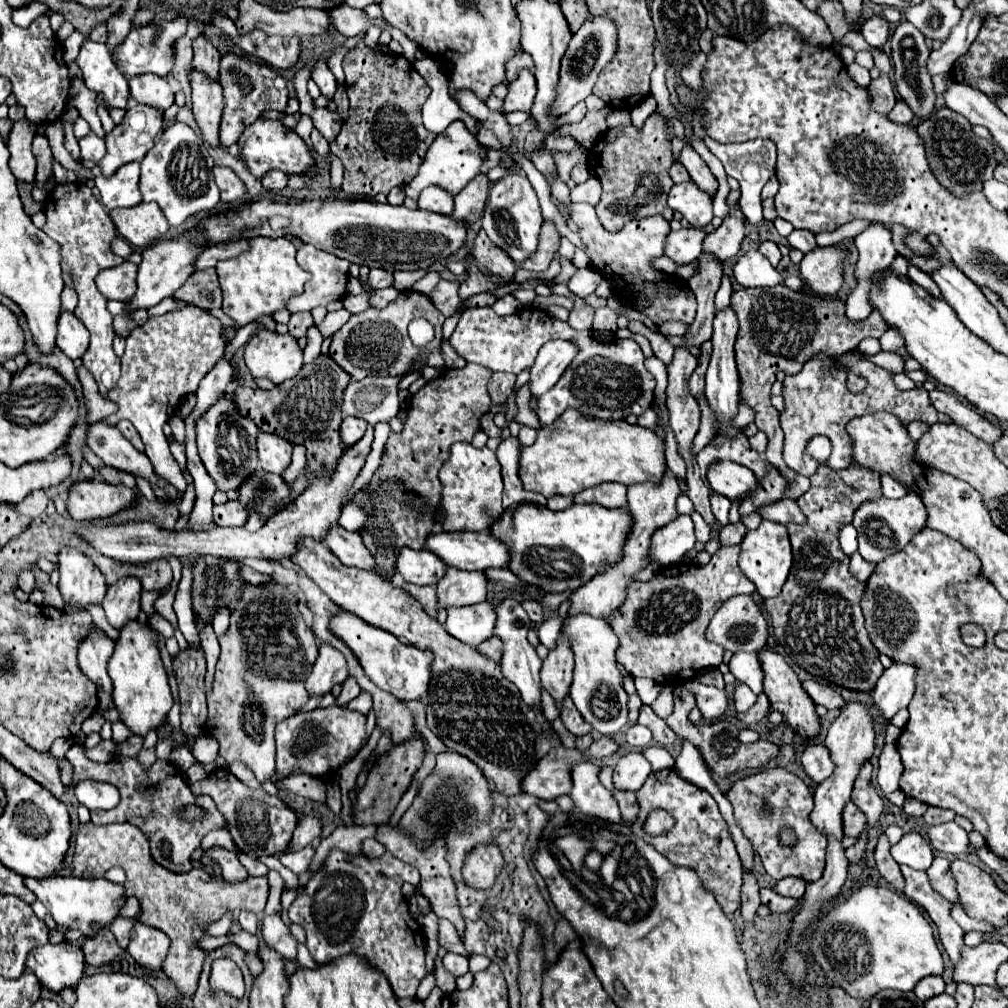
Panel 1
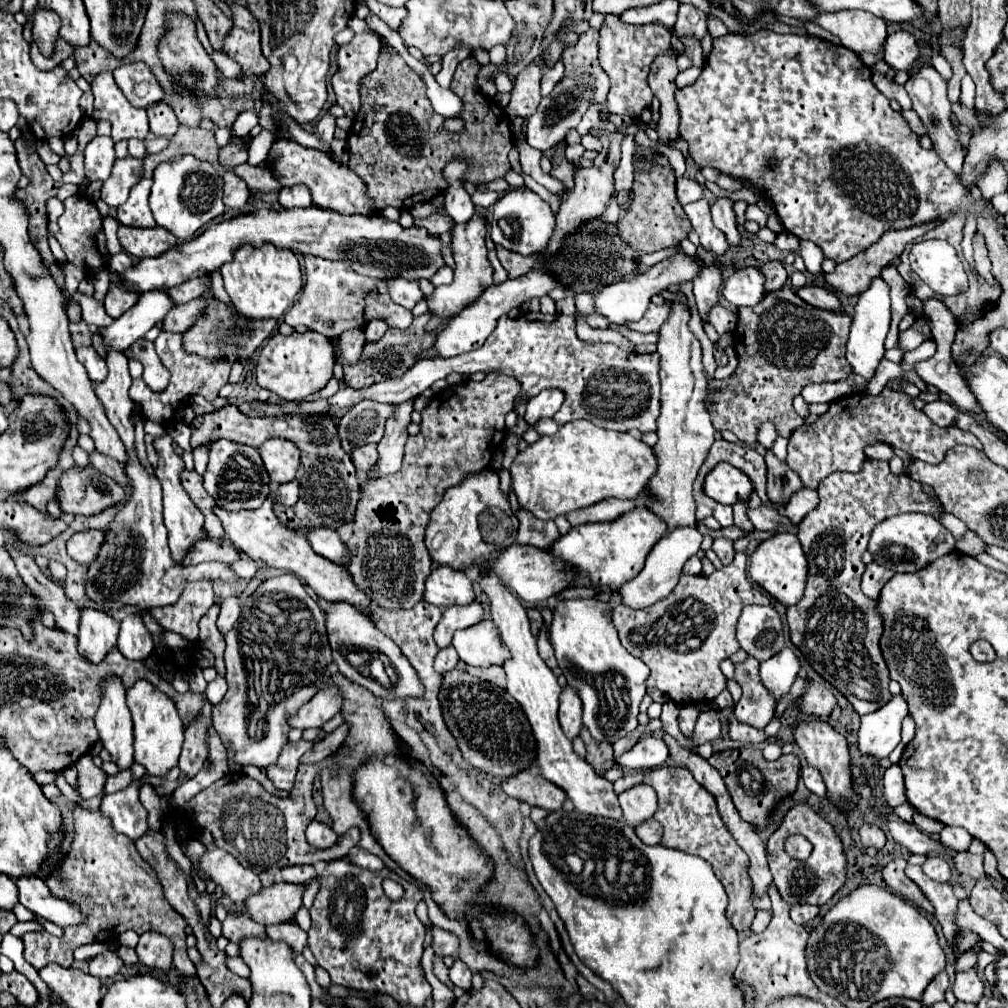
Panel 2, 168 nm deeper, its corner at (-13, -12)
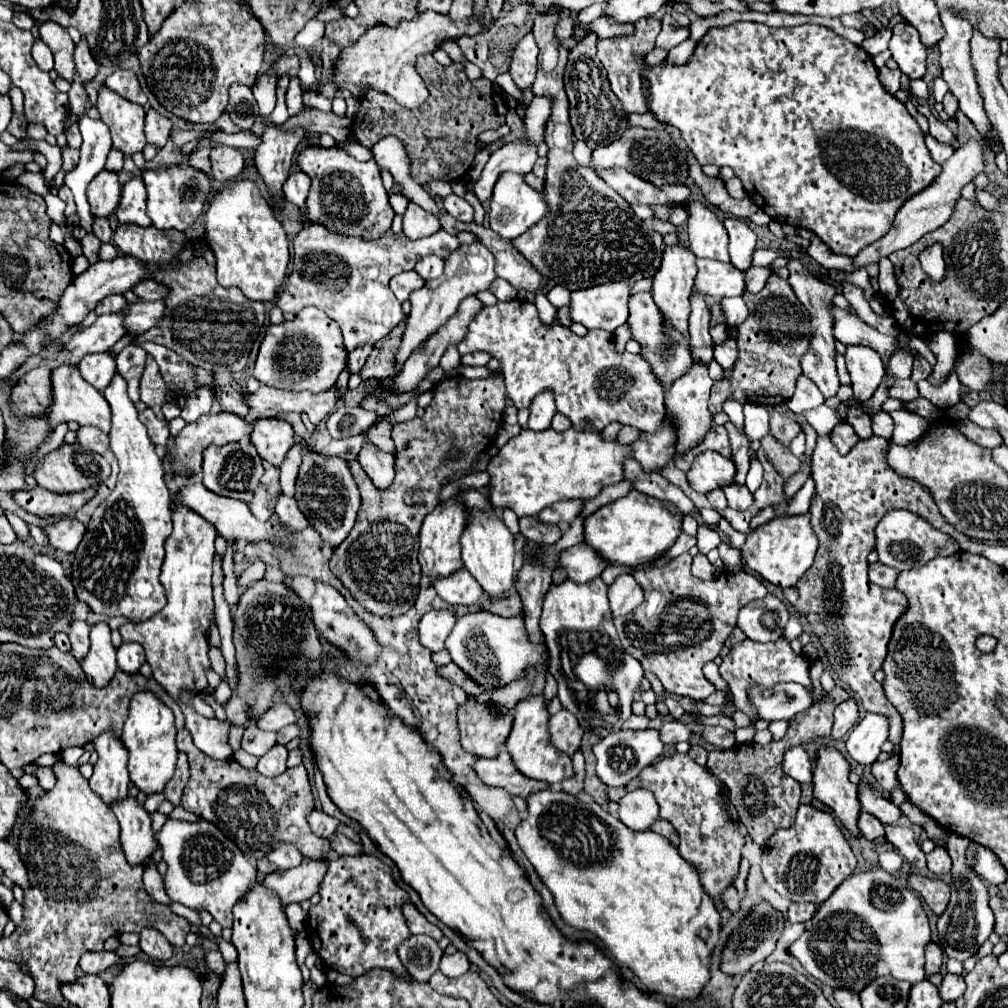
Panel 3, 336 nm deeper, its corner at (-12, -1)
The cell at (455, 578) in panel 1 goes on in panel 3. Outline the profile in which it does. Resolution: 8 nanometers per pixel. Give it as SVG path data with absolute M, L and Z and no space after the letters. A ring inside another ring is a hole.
M431 610L419 620L419 640L421 646L429 648L431 652L439 652L445 648L445 638L449 636L451 628L455 626L457 616L449 610Z

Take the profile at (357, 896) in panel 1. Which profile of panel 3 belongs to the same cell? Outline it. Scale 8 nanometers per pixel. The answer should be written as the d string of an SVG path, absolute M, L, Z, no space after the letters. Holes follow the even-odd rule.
M367 854L329 860L319 896L321 902L309 910L307 936L327 968L335 968L353 978L371 968L387 968L397 976L407 974L397 956L397 944L411 936L401 914L401 904L409 896L395 884L391 868L385 862Z

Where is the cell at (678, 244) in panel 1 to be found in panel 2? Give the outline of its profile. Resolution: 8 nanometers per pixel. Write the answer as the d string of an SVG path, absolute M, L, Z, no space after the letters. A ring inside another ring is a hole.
M680 251L672 257L666 257L664 261L656 263L648 273L644 273L642 277L638 277L634 281L626 281L626 283L620 281L620 283L606 285L600 291L600 295L596 297L596 313L606 315L610 323L618 323L618 325L622 325L624 321L638 321L644 315L652 295L664 291L670 285L682 285L682 283L694 281L694 275L698 275L698 271L702 271L702 267L704 267L704 261L698 255L686 255Z

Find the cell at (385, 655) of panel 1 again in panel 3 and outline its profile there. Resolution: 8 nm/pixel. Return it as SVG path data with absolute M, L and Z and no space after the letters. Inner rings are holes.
M315 582L315 594L311 598L311 610L313 610L315 628L319 630L319 634L323 638L327 638L331 644L335 644L337 648L341 648L343 652L347 652L349 658L353 658L361 664L369 664L369 662L373 662L373 658L377 658L377 652L381 648L375 642L373 632L357 618L357 614L347 606L345 598L333 586L329 586L325 582Z

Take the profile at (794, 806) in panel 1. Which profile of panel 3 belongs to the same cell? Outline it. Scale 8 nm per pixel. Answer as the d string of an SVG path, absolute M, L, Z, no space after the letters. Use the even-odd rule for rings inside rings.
M801 804L793 826L777 830L763 846L761 870L769 886L783 898L789 898L791 902L823 904L855 870L855 856L837 820L829 812Z

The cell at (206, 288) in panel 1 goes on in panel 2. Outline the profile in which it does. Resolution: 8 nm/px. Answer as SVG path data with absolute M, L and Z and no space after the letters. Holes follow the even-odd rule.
M200 295L200 299L192 299L190 303L170 309L164 319L164 329L172 333L188 331L198 319L202 319L202 309L206 309L206 295Z

